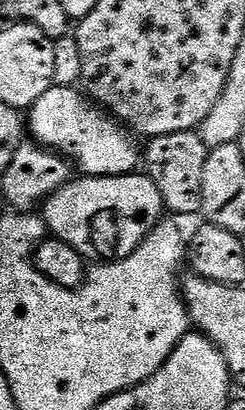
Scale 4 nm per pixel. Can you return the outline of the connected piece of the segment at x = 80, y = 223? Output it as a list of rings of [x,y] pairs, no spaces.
[[[139,171],[116,177],[76,176],[41,206],[50,236],[60,237],[91,263],[120,261],[133,255],[164,213],[161,191]]]

